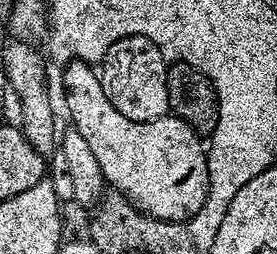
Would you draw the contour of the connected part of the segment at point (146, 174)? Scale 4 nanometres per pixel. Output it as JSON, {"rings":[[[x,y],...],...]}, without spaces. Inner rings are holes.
{"rings":[[[71,60],[62,72],[62,84],[66,87],[66,112],[70,115],[73,131],[88,142],[96,162],[100,162],[102,179],[115,192],[123,192],[141,212],[147,212],[157,220],[177,224],[188,222],[204,206],[208,194],[208,162],[203,137],[192,130],[179,116],[167,114],[152,122],[132,122],[120,114],[102,93],[99,73],[85,60]]]}

